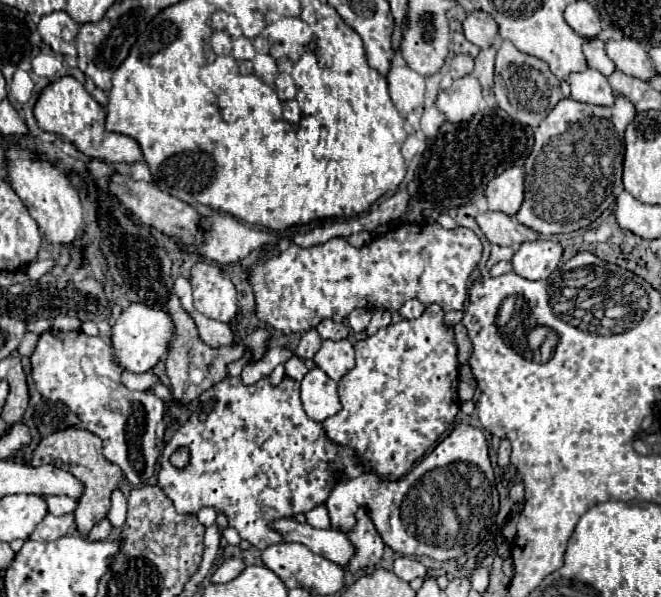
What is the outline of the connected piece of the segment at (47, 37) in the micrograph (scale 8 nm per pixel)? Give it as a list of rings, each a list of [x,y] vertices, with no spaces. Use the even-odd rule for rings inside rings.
[[[55,11],[55,13],[49,13],[45,17],[41,17],[39,25],[37,25],[37,31],[43,39],[45,45],[49,45],[55,53],[61,53],[61,55],[69,55],[75,51],[75,47],[67,41],[61,39],[61,31],[63,29],[69,29],[73,33],[73,37],[77,35],[79,31],[79,25],[65,13],[65,11]]]

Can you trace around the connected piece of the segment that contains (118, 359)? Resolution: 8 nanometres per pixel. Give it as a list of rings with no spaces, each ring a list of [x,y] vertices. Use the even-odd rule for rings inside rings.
[[[133,303],[129,305],[121,317],[111,327],[111,345],[113,345],[113,361],[131,373],[145,373],[151,371],[159,359],[165,357],[167,345],[173,337],[171,317],[163,313],[163,309],[151,309],[147,305]]]

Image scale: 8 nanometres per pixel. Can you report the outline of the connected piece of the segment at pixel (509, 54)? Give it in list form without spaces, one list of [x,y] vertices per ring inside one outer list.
[[[503,41],[495,59],[495,99],[515,121],[535,129],[563,99],[563,93],[559,89],[559,79],[551,73],[545,61],[521,53],[511,41]]]

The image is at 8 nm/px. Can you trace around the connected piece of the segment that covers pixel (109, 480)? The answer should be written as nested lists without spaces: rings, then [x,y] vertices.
[[[67,427],[63,431],[55,431],[41,439],[37,449],[33,451],[31,461],[33,465],[51,463],[51,465],[65,467],[69,473],[73,473],[75,477],[79,477],[79,481],[85,483],[83,497],[79,499],[79,505],[75,511],[75,523],[77,523],[79,533],[89,533],[91,527],[95,525],[95,517],[97,521],[107,517],[111,509],[111,493],[119,487],[119,481],[123,479],[123,471],[115,463],[109,463],[103,457],[101,439],[97,435],[93,435],[87,429],[79,429],[79,427]]]

